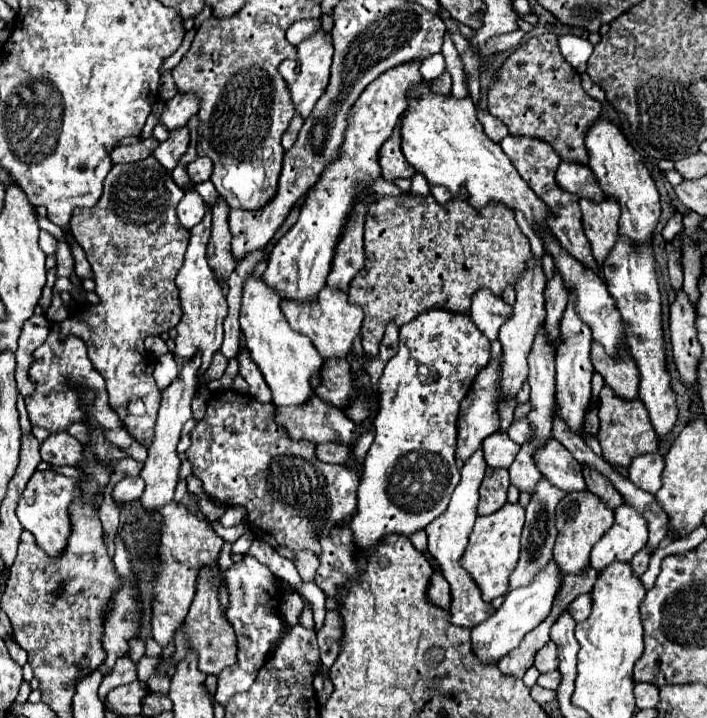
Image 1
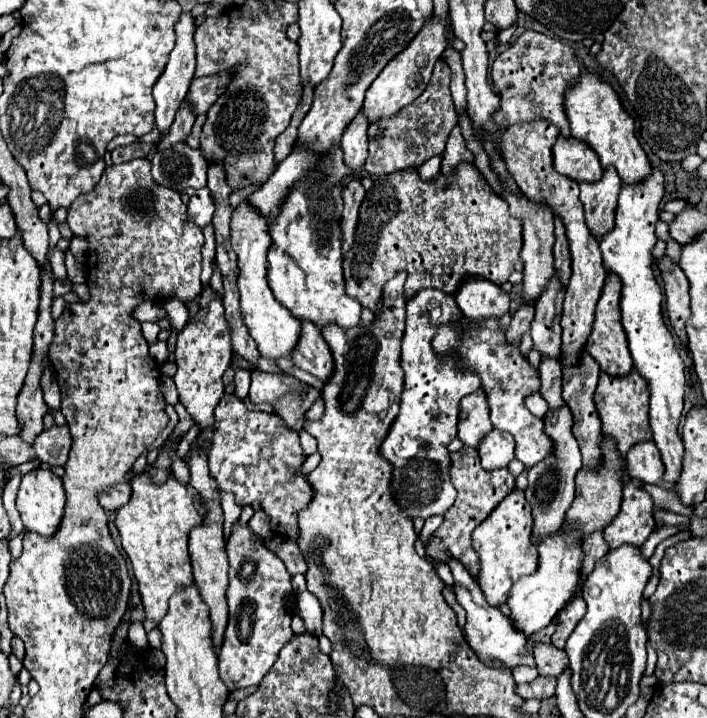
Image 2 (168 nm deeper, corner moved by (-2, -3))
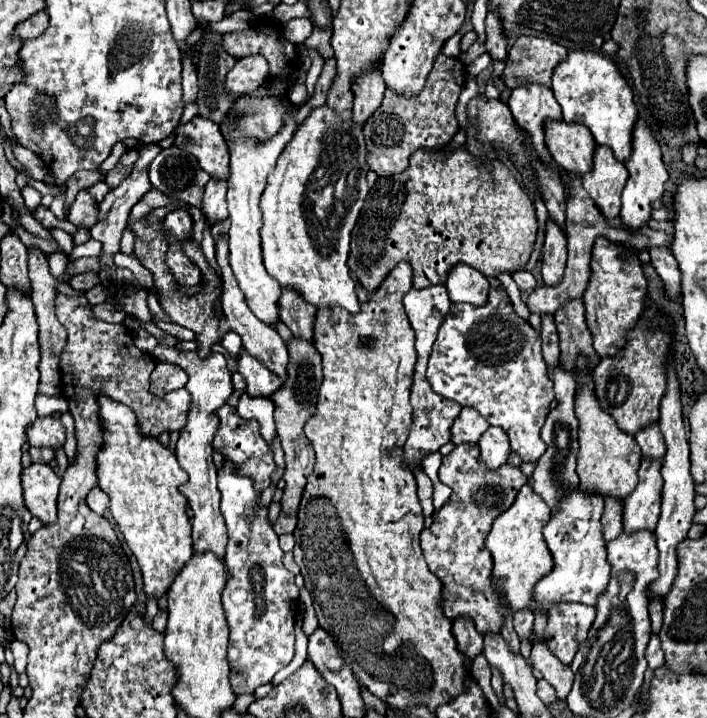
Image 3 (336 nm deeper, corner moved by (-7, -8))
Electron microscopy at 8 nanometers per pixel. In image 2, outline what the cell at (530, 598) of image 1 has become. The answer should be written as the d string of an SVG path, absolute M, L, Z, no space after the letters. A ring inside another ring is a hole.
M567 523L551 535L551 539L543 539L543 543L537 547L539 549L539 569L535 575L521 577L509 597L509 609L511 609L511 623L523 631L525 635L533 635L541 629L545 629L557 611L569 603L569 599L579 591L581 587L581 567L583 567L583 547L579 545L579 539L575 539L575 531L567 531Z

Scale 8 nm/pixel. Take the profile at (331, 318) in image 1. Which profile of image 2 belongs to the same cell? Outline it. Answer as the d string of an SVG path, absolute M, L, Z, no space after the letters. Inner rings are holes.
M339 149L335 155L331 155L331 163L327 163L323 171L311 171L303 183L295 183L269 227L269 287L275 299L295 317L305 317L319 329L331 321L341 327L355 327L361 315L361 305L345 293L341 269L343 231L339 227L339 219L343 213L343 187L347 185L347 175L351 175L351 171L347 171L347 165L343 163L343 149Z

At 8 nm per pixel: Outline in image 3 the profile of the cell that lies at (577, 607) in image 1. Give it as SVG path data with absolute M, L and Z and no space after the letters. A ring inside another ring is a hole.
M554 604L552 612L548 612L546 626L548 648L564 664L572 662L576 648L586 640L594 616L596 608L584 604Z

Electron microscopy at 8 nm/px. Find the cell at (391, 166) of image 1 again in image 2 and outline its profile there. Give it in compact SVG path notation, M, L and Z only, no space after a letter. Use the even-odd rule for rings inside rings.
M437 61L431 81L427 89L415 99L411 105L403 107L399 115L391 115L391 119L379 119L379 123L369 123L367 137L369 137L369 157L365 163L365 171L369 175L389 175L393 171L419 167L433 155L441 155L445 151L447 137L457 123L455 107L451 101L449 91L451 71L445 61Z

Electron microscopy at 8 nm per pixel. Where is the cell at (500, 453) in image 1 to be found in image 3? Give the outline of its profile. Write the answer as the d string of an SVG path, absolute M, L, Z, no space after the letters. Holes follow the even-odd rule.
M490 426L482 434L478 446L480 446L482 460L484 460L484 464L490 470L496 470L502 464L506 464L510 452L512 452L510 450L510 438L508 438L508 434L502 428L498 428L498 426Z

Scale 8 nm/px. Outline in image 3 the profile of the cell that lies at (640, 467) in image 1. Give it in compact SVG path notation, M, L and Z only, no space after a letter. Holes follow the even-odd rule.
M654 424L654 426L646 428L646 430L640 430L640 434L636 434L634 438L636 438L636 442L638 442L644 458L664 460L664 456L666 456L666 444L664 444L664 438L660 434L658 424Z

